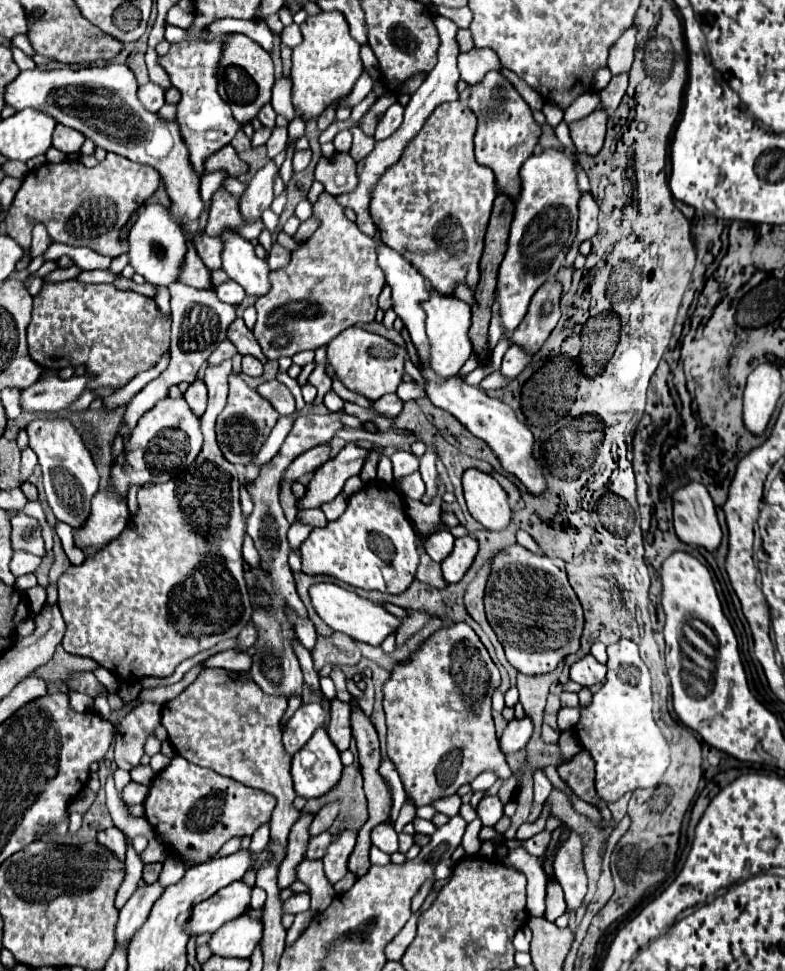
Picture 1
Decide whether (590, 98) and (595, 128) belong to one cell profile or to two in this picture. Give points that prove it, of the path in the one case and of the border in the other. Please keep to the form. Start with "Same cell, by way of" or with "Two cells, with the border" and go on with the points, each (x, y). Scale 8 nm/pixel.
Two cells, with the border (569, 126), (575, 121), (584, 119), (587, 115), (593, 113), (595, 109), (600, 108)

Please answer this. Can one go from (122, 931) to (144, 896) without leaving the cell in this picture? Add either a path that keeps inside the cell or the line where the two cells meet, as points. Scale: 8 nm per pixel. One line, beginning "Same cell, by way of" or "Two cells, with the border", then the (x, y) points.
Same cell, by way of (126, 929)

